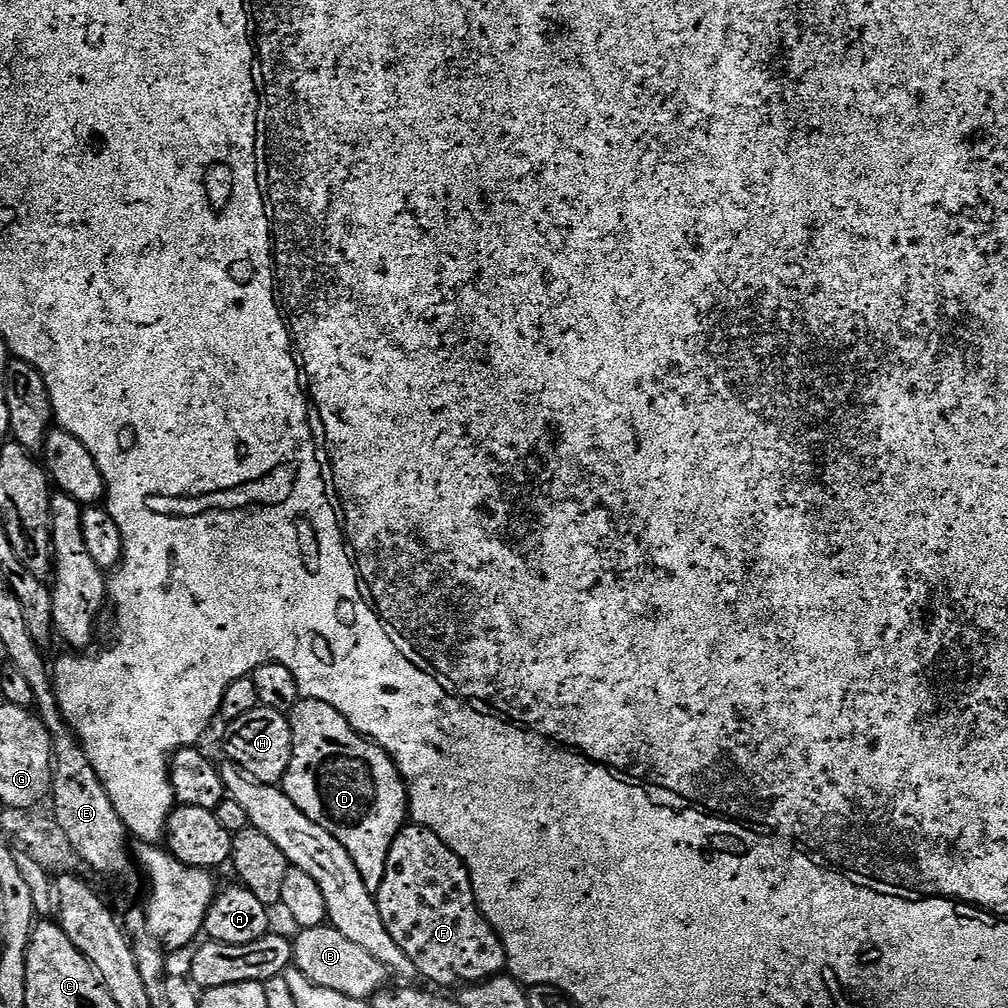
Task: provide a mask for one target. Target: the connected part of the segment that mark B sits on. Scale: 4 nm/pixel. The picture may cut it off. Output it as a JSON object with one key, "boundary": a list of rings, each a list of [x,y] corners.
{"boundary":[[[322,923],[313,928],[301,928],[295,934],[294,967],[310,982],[365,1002],[371,1001],[387,985],[384,983],[390,977],[390,969],[378,962],[374,954],[369,954],[367,950],[362,950],[362,946],[350,942],[350,938],[346,938],[346,934],[337,928]]]}

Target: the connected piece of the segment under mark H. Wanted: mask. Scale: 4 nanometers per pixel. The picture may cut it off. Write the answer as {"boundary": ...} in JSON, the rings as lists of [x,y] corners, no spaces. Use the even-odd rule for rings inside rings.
{"boundary":[[[258,706],[250,714],[231,721],[224,736],[224,752],[231,763],[239,766],[240,771],[260,784],[279,785],[292,762],[293,730],[292,721],[279,708]]]}

